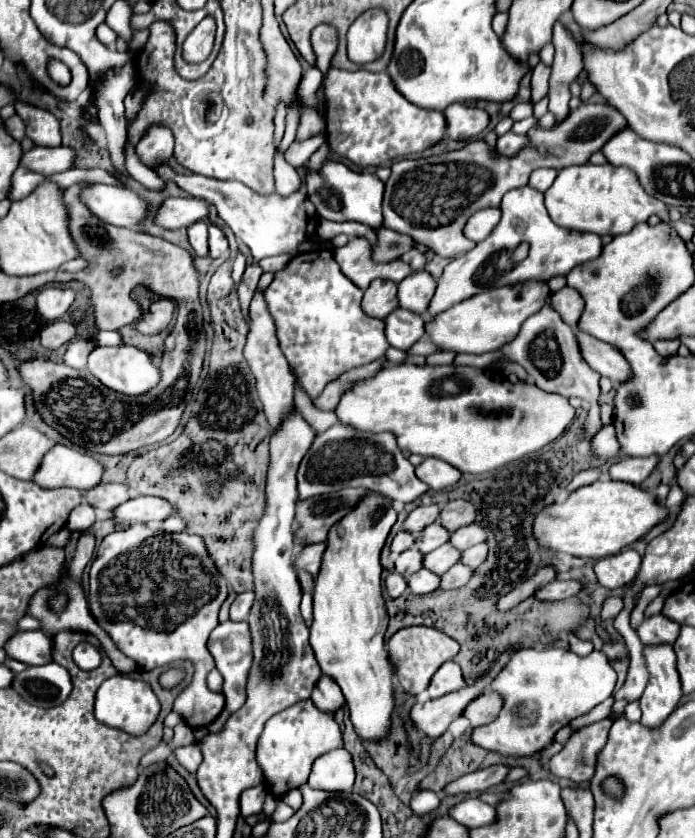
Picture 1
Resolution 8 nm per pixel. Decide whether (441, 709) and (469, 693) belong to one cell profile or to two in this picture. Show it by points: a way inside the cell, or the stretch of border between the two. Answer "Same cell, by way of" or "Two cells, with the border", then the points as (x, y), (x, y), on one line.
Same cell, by way of (455, 702)

